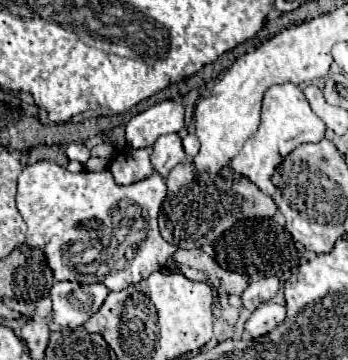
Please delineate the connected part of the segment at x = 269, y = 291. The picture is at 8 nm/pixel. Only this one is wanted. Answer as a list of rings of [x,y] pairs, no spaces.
[[[260,277],[258,281],[250,281],[250,285],[242,293],[242,305],[248,311],[254,311],[260,303],[270,301],[278,293],[278,277]]]

